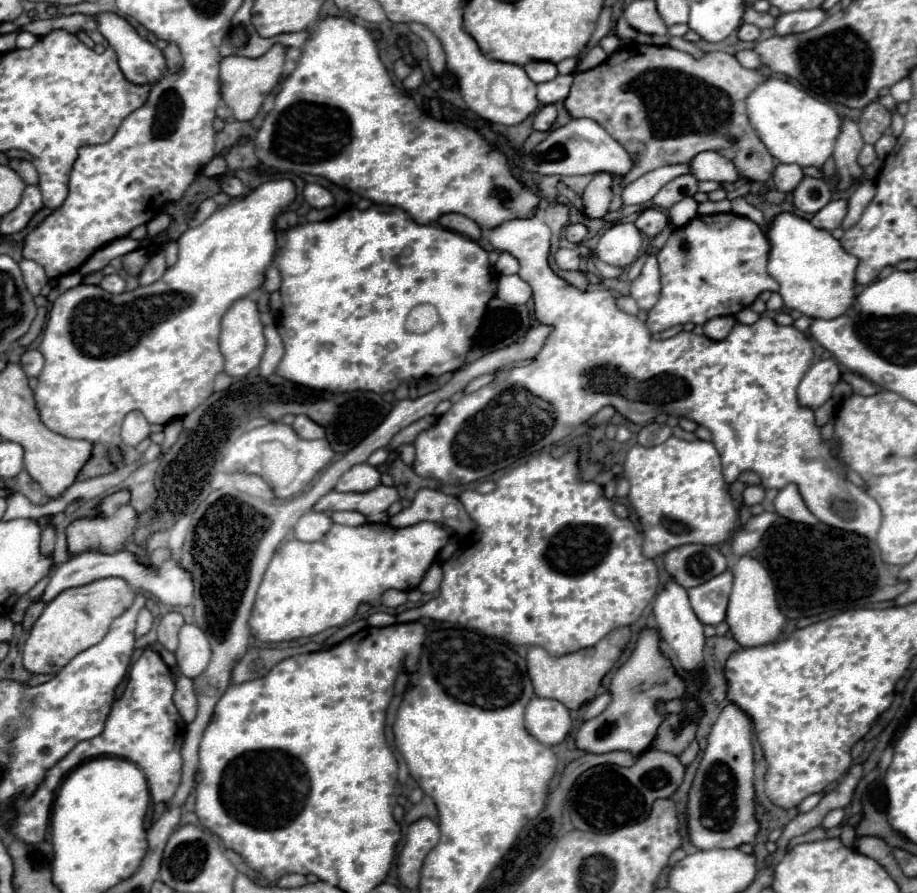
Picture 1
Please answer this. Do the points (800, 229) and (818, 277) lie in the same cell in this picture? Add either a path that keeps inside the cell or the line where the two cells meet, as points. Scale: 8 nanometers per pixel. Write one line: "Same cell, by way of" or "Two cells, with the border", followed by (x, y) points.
Same cell, by way of (805, 269)

